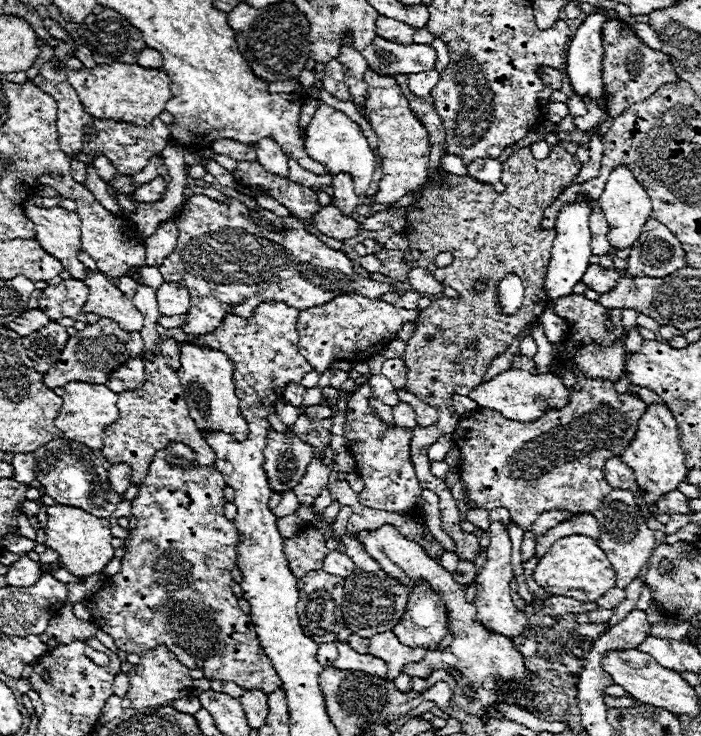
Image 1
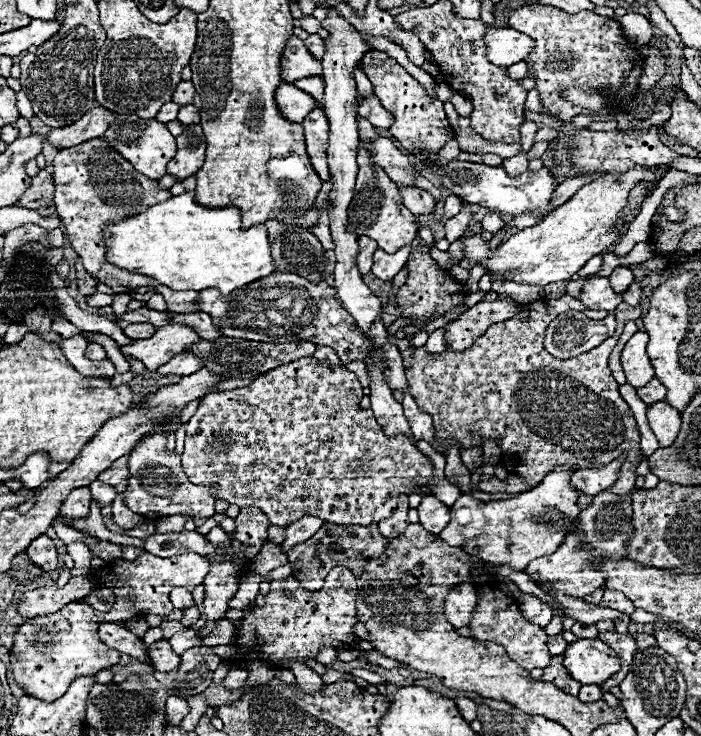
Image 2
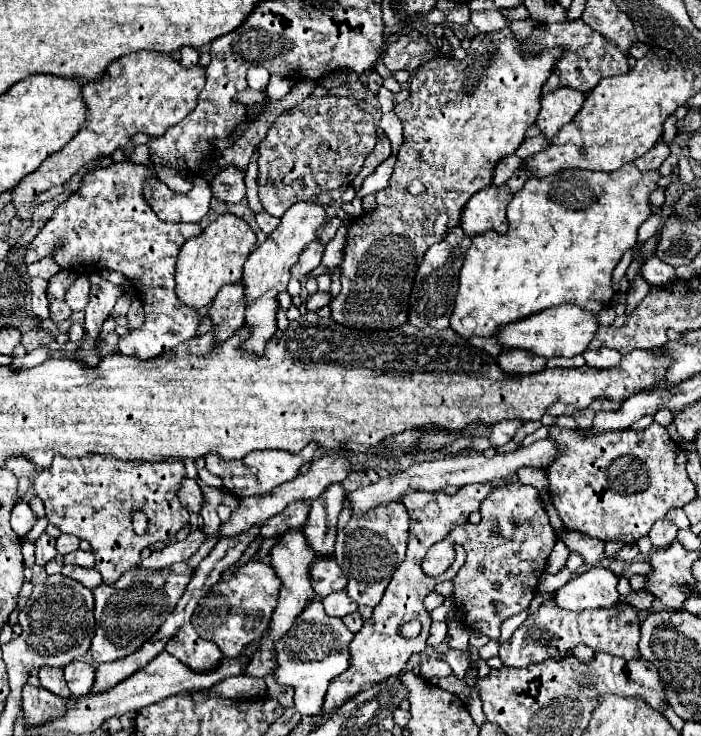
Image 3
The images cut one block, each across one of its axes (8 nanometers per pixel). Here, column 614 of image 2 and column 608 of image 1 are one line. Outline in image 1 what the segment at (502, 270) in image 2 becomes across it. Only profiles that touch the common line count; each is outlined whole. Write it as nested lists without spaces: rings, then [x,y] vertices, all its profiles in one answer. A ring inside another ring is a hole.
[[[626,164],[616,166],[616,170],[610,172],[606,188],[602,192],[602,196],[598,198],[598,206],[604,210],[606,220],[608,220],[608,242],[614,248],[624,248],[624,246],[632,246],[638,238],[638,234],[642,232],[644,224],[650,218],[650,196],[648,192],[642,188],[642,184],[632,176],[632,170]]]

